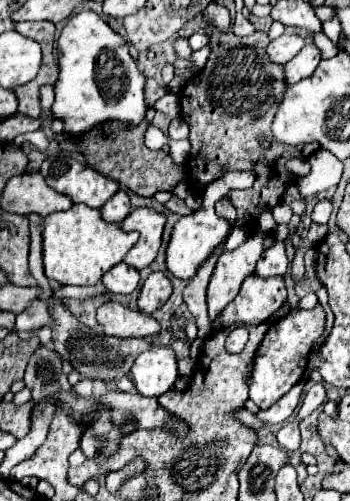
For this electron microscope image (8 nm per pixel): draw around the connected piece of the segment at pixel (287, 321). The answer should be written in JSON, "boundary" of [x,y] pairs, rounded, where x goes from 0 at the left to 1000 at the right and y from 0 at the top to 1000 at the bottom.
{"boundary":[[[903,609],[886,621],[834,617],[823,629],[789,637],[789,645],[771,649],[754,681],[737,693],[720,749],[714,749],[714,796],[743,816],[766,816],[771,808],[783,808],[806,788],[817,788],[863,756],[886,697],[914,677],[920,665],[926,665],[920,609]]]}

